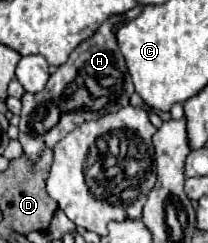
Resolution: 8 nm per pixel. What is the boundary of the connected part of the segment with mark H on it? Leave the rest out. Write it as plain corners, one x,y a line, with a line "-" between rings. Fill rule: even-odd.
110,17
100,25
96,35
92,39
86,39
64,65
56,69
54,75
50,75
46,87
40,93
24,93
22,95
22,113
20,113
20,135
18,141
24,147
24,153
30,159
36,159
38,153
46,147
54,147
64,135
74,131
86,121
98,119
106,113
116,113
118,109
128,105
130,95
134,93
132,79
128,75
124,57
120,55
120,47
116,41
116,35
112,33
112,25
120,17
-
90,85
90,89
86,87
-
92,85
106,87
110,93
106,93
106,105
102,109
96,109
100,105
100,97
92,95

